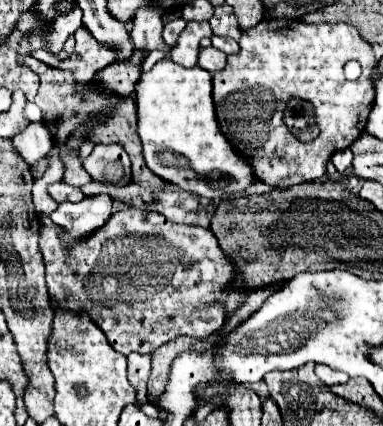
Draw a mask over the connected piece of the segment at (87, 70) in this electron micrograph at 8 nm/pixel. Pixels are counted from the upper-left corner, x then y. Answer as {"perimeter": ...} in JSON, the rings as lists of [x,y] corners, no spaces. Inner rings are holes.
{"perimeter":[[[81,26],[75,32],[75,40],[77,40],[75,52],[67,60],[59,60],[57,56],[43,52],[43,50],[31,52],[31,56],[35,56],[35,58],[39,56],[39,60],[43,60],[49,66],[73,72],[77,82],[89,82],[95,76],[95,72],[103,70],[117,58],[115,50],[111,50],[111,48],[99,44],[95,38],[91,38],[91,32],[85,26]]]}

